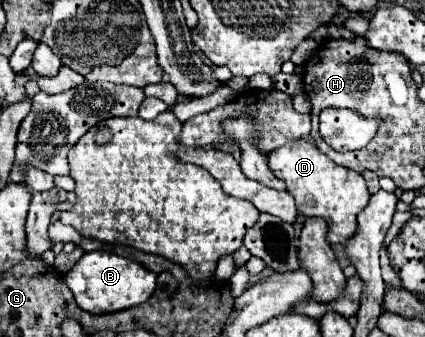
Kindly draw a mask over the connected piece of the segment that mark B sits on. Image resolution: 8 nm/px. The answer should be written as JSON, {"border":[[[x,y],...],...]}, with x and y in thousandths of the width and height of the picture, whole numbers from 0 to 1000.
{"border":[[[228,742],[228,748],[200,748],[191,772],[153,813],[153,843],[176,878],[176,896],[191,920],[209,932],[261,932],[261,926],[285,926],[313,908],[327,908],[351,890],[351,878],[365,861],[365,813],[341,801],[332,783],[318,772]]]}

